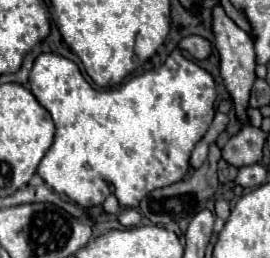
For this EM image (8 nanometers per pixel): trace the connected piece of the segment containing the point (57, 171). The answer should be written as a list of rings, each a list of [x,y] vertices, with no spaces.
[[[174,49],[160,69],[142,73],[114,89],[106,90],[94,89],[84,79],[78,65],[70,59],[56,53],[42,53],[34,61],[28,87],[38,103],[50,111],[56,123],[54,143],[42,157],[38,175],[56,193],[68,195],[86,209],[102,205],[102,201],[110,195],[110,185],[114,187],[120,207],[136,209],[150,191],[182,181],[188,171],[190,151],[204,137],[214,119],[216,83],[206,69],[186,59],[180,49]]]

